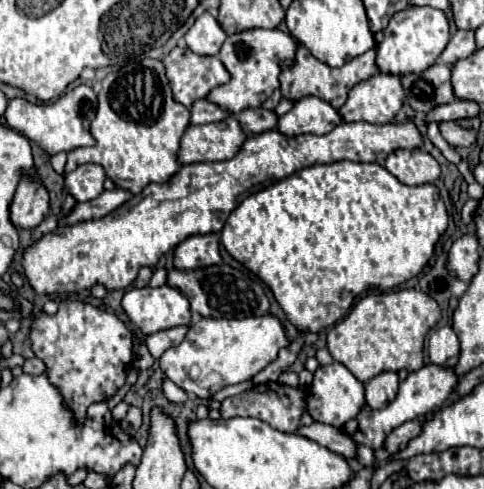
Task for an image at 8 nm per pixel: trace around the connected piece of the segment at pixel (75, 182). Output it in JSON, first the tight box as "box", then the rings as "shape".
{"box":[63,164,105,202],"shape":[[[81,164],[65,176],[63,192],[71,194],[77,202],[89,202],[103,192],[105,172],[99,164]]]}

